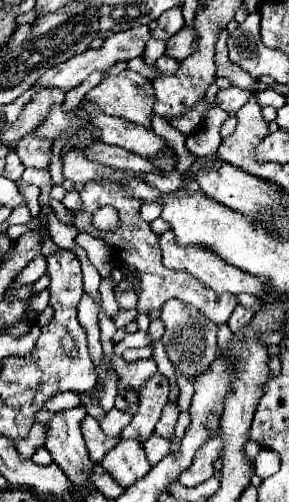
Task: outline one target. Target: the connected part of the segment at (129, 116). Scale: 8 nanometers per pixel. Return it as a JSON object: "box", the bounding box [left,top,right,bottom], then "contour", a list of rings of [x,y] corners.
{"box":[85,70,155,130],"contour":[[[123,70],[115,78],[105,78],[87,94],[85,100],[97,104],[111,116],[141,124],[147,130],[151,128],[155,90],[151,80],[133,70]]]}

